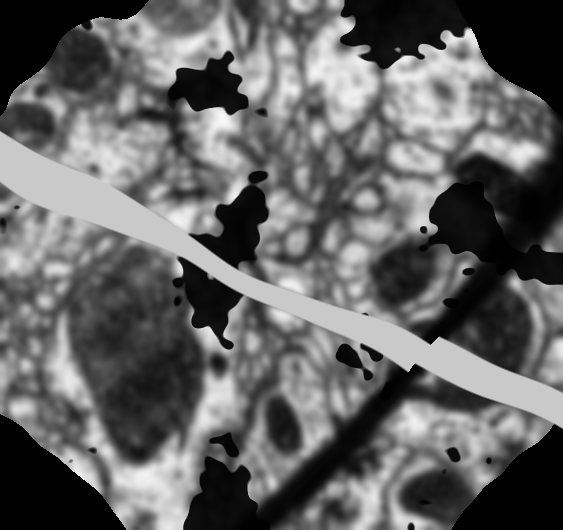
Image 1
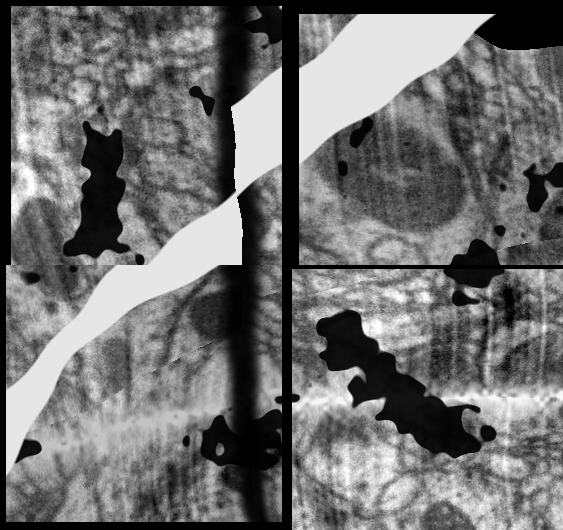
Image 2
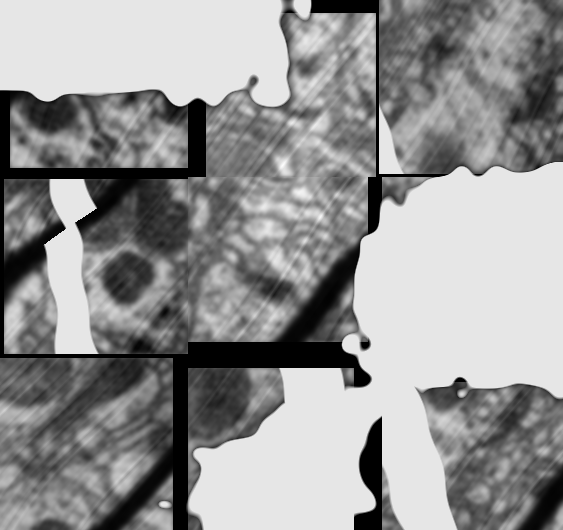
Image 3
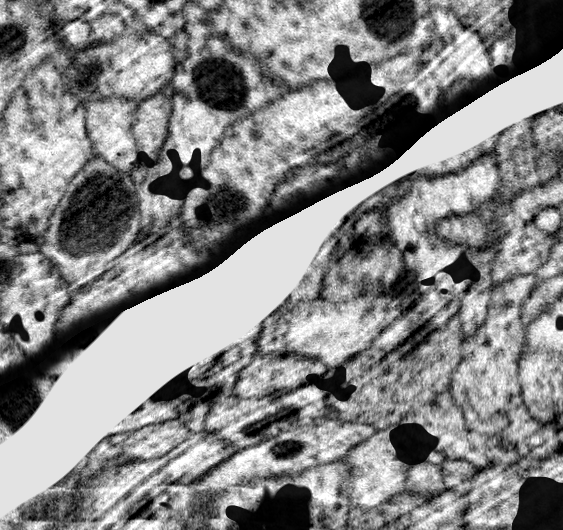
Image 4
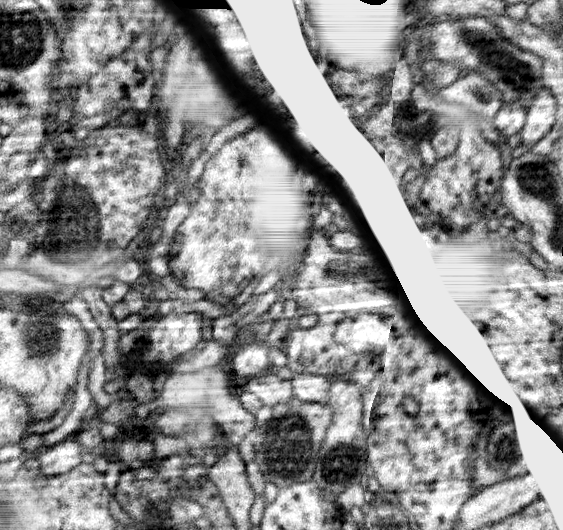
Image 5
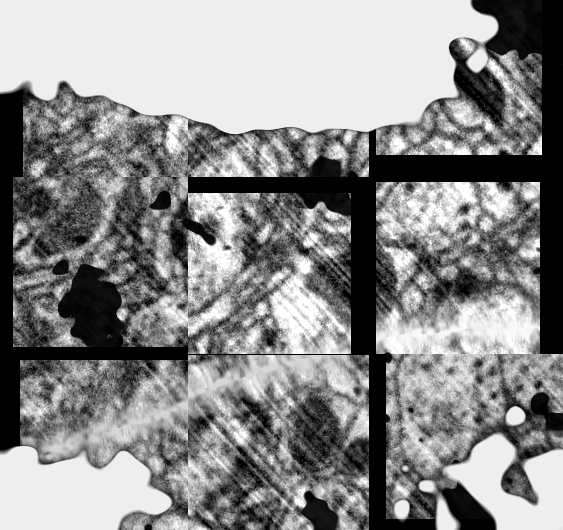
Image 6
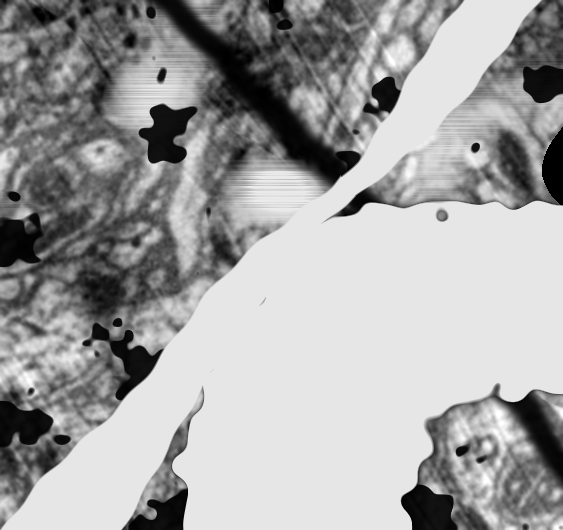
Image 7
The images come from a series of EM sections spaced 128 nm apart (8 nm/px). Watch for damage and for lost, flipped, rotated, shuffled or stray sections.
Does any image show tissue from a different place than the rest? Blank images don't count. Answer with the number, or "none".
4

